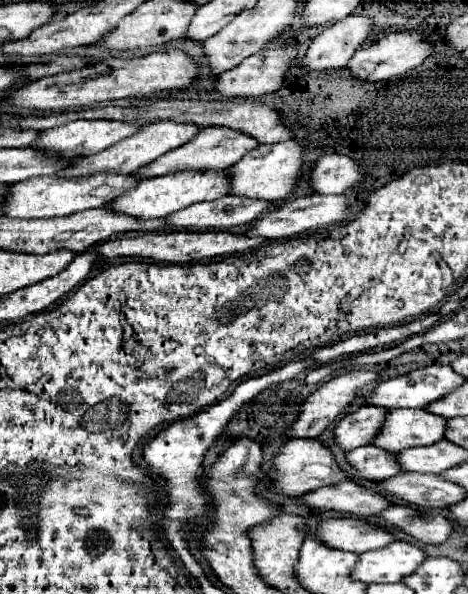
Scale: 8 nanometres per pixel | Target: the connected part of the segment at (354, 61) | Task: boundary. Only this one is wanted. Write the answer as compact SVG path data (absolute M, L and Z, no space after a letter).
M412 31L412 33L390 33L390 35L384 35L382 39L378 39L376 43L358 49L358 53L354 53L354 57L350 57L346 69L358 81L378 83L378 81L388 81L390 77L404 75L406 71L418 67L426 57L432 57L432 53L434 53L432 45L422 41L416 31Z

